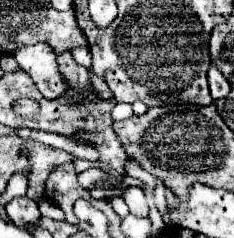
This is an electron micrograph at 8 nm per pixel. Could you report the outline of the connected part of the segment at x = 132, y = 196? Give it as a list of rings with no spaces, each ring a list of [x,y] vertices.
[[[131,186],[121,196],[125,198],[125,202],[129,206],[129,212],[133,216],[139,216],[139,218],[147,218],[149,216],[149,204],[147,204],[147,198],[145,198],[145,194],[143,194],[141,188]]]

